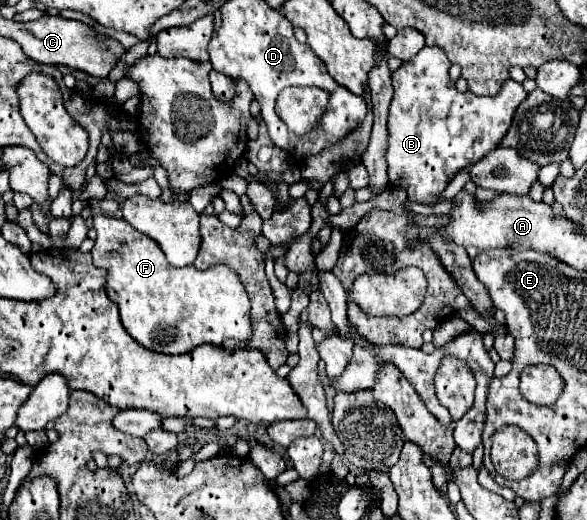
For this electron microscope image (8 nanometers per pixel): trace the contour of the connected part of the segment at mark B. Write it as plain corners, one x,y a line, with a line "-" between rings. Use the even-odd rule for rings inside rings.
424,47
418,55
404,61
404,65
394,71
394,105
388,117
388,177
392,187
400,187
408,193
410,201
418,201
424,205
436,203
436,195
446,189
446,185
452,181
452,177
470,167
472,163
480,161
490,153
490,149
496,149
498,143
504,139
514,111
518,105
528,97
522,83
516,83
512,79
504,81
498,95
494,97
480,97
470,91
460,93
454,87
454,81
448,77
450,61
444,51
438,47

